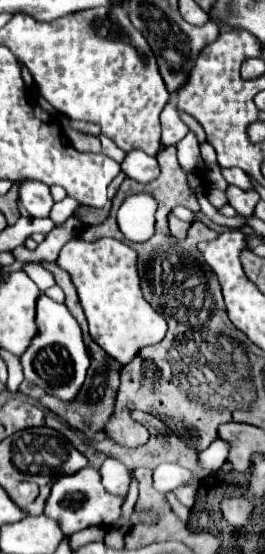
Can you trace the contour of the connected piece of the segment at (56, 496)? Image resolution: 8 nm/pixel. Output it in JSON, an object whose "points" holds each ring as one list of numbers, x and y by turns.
{"points":[[86,466,75,474,62,476,53,484,51,496,45,504,45,514,49,518,55,518,63,526,63,532,69,536,89,526,111,528,121,518,123,502,125,502,123,496,113,496,105,492,99,470]]}

